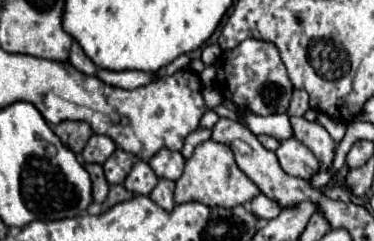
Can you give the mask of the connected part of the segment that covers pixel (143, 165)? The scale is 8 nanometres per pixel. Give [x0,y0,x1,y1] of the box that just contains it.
[124,161,158,195]

